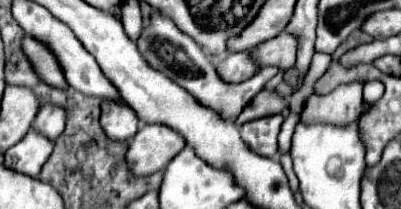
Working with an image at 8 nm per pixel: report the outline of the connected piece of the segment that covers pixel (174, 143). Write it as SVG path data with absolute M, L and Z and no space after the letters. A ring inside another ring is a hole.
M149 123L139 129L129 143L129 169L135 175L151 175L163 171L183 147L185 139L175 129L159 123Z

